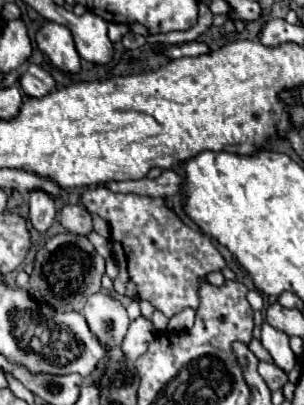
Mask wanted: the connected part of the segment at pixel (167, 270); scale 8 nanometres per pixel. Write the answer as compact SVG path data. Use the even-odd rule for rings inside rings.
M96 185L88 187L80 201L110 225L112 257L118 265L114 291L130 299L150 301L166 317L174 317L186 307L198 309L198 287L208 281L210 273L226 267L210 237L188 227L160 197L114 193L104 185Z

